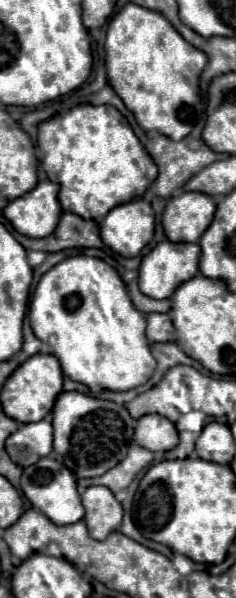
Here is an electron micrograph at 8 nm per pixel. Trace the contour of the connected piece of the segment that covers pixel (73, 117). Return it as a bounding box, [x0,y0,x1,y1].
[35,104,158,220]

